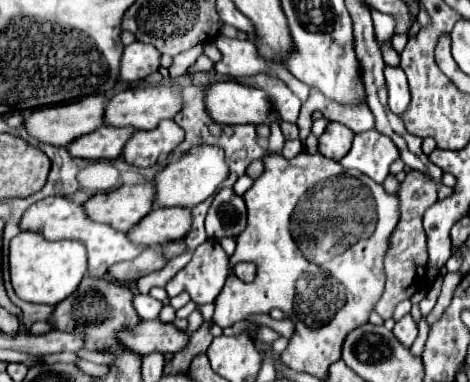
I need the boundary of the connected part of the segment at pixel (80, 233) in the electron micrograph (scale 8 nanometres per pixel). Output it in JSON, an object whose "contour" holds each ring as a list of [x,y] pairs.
{"contour":[[[45,197],[45,199],[37,201],[35,205],[31,205],[23,213],[23,217],[19,221],[19,229],[21,231],[39,233],[47,241],[73,239],[73,241],[83,243],[85,249],[87,249],[87,257],[89,257],[89,275],[95,275],[95,277],[103,277],[111,265],[135,259],[143,251],[143,247],[137,247],[137,245],[129,243],[129,239],[127,239],[125,233],[115,231],[109,225],[89,221],[85,217],[83,205],[81,203],[71,203],[67,197]]]}

